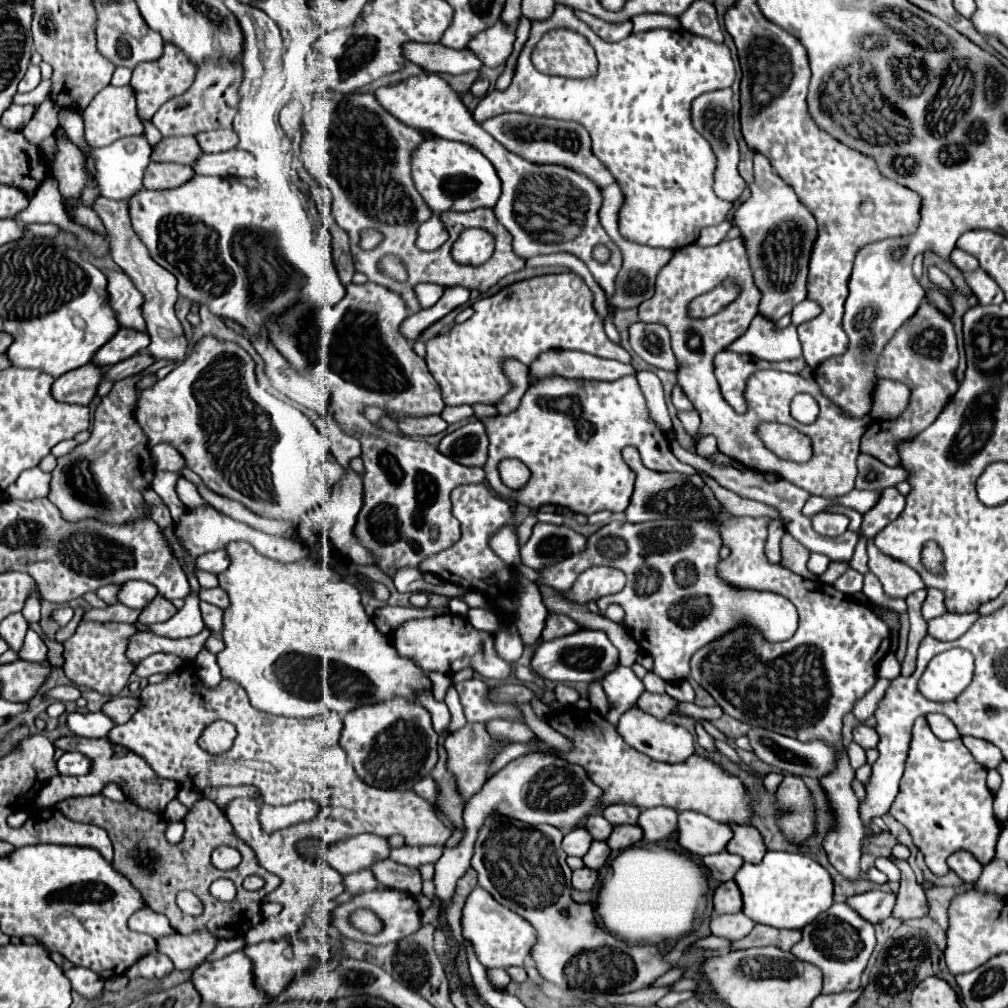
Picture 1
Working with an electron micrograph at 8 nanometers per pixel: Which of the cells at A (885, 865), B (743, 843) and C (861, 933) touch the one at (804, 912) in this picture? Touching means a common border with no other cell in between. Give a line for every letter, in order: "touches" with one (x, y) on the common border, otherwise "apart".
A: apart
B: touches (757, 862)
C: touches (817, 916)

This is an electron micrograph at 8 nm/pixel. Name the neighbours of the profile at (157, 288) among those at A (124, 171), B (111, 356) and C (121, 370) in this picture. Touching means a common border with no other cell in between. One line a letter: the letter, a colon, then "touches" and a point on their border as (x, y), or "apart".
A: touches (113, 199)
B: touches (149, 339)
C: touches (150, 354)

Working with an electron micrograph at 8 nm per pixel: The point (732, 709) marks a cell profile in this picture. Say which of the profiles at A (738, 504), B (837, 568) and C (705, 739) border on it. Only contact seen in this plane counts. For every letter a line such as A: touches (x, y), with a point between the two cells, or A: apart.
A: touches (749, 516)
B: touches (824, 581)
C: apart

